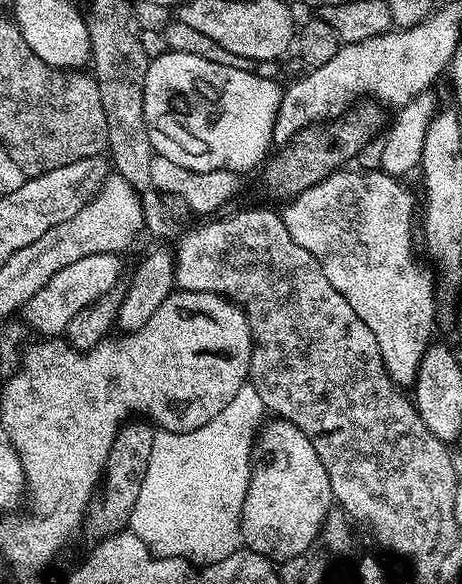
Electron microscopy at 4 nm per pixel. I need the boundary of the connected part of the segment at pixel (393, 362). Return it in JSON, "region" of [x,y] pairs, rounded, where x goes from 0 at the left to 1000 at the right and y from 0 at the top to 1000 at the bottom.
{"region":[[[740,288],[736,293],[719,296],[708,307],[665,320],[665,327],[645,332],[619,349],[626,351],[619,358],[606,360],[608,373],[621,396],[630,396],[630,409],[639,409],[639,416],[647,416],[647,423],[665,423],[665,430],[673,430],[673,437],[682,437],[690,457],[699,457],[699,471],[708,471],[708,478],[716,478],[716,491],[725,491],[725,498],[734,498],[734,505],[742,505],[742,512],[751,512],[751,519],[760,519],[768,539],[777,539],[777,546],[786,546],[786,553],[794,553],[794,560],[803,560],[803,574],[812,574],[812,587],[820,587],[820,601],[829,608],[842,647],[851,651],[853,659],[885,663],[903,651],[903,637],[916,608],[929,599],[931,589],[939,582],[937,548],[946,543],[946,502],[937,497],[937,474],[894,442],[894,337],[866,317],[870,312],[857,301],[827,293],[779,296],[777,291],[764,288]]]}

